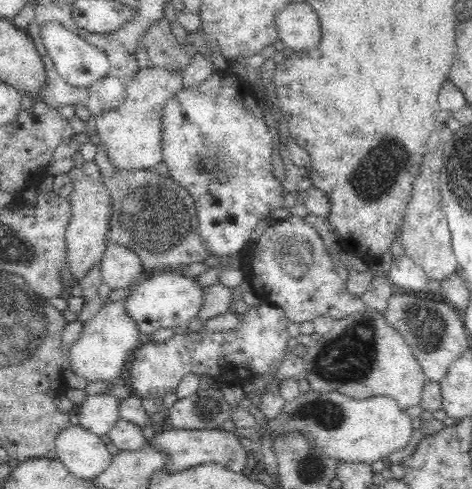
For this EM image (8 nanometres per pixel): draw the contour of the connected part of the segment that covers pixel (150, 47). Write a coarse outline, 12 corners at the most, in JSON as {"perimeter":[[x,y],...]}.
{"perimeter":[[169,21],[138,38],[139,68],[183,71],[196,48],[176,43]]}

